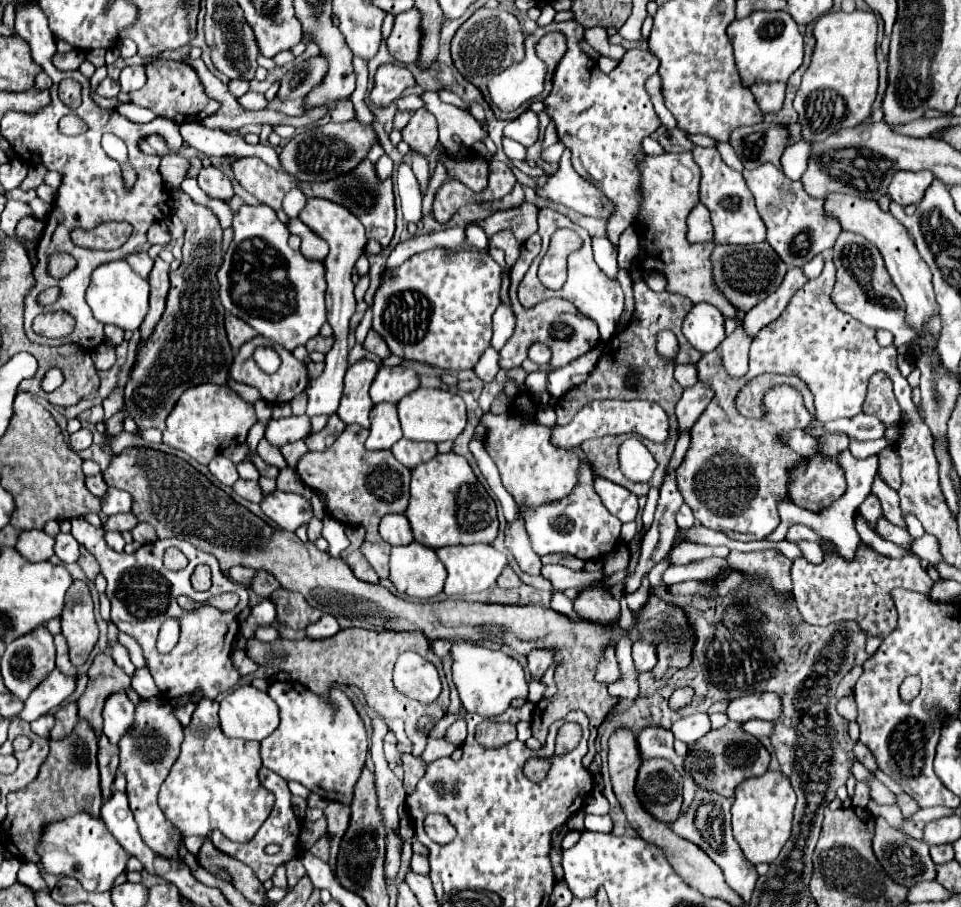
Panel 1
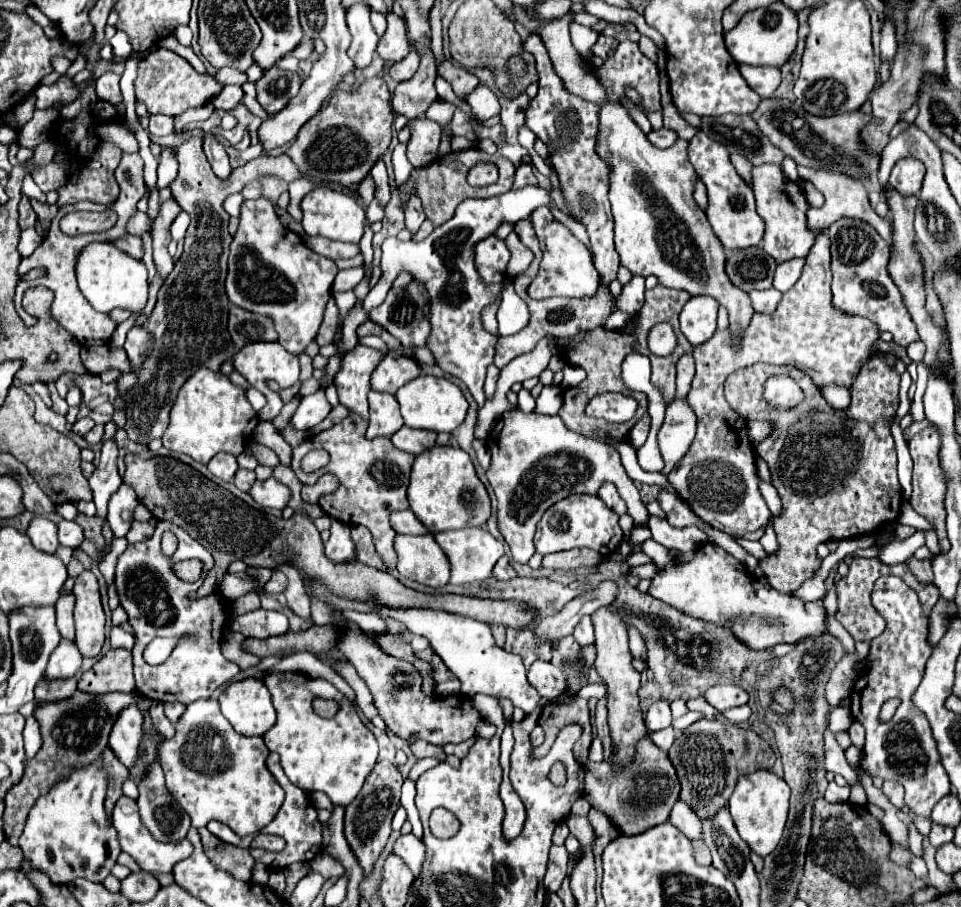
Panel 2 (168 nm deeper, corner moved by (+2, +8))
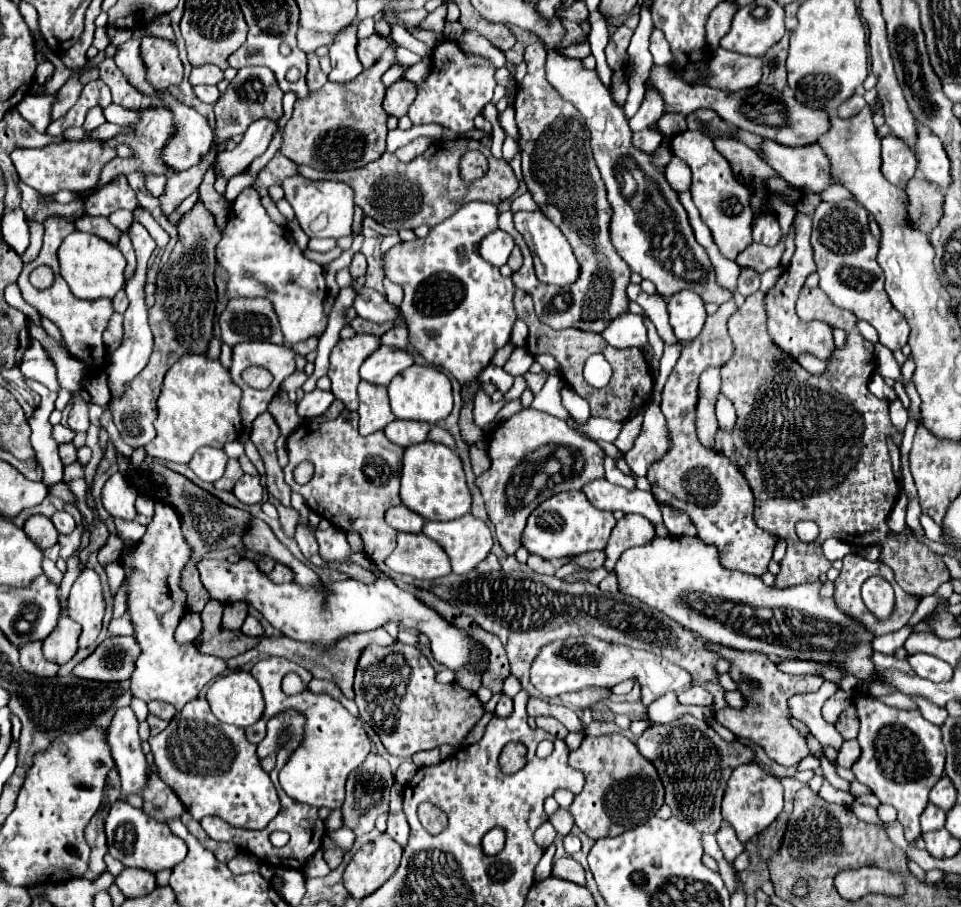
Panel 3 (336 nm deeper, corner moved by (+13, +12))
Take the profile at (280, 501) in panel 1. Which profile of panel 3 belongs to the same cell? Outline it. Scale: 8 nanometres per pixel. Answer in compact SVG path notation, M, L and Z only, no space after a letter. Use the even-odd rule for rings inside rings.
M244 474L236 486L234 486L234 496L244 502L244 504L258 504L262 500L262 484L260 484L260 476L250 476L250 474Z

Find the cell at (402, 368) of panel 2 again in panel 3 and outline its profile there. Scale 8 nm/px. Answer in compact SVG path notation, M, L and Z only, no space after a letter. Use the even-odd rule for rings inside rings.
M380 346L376 352L372 352L364 364L360 366L360 378L368 380L372 384L380 384L380 386L388 386L390 380L406 370L408 366L412 366L412 354L408 350L400 350L400 348L390 348L390 346Z

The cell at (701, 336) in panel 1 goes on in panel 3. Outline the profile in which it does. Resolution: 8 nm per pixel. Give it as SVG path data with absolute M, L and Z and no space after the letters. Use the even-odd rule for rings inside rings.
M680 290L668 298L668 314L674 336L682 342L694 340L704 326L704 302L692 290Z

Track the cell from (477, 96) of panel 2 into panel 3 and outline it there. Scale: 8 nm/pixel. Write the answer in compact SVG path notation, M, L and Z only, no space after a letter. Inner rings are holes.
M444 40L432 50L432 68L428 78L416 86L418 96L412 102L408 116L412 124L440 124L456 134L464 134L474 128L474 118L482 112L484 104L494 94L496 66L476 54L464 52L456 42Z

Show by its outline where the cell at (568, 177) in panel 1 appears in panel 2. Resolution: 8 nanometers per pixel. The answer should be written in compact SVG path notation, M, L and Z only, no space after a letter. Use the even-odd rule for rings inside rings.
M523 186L519 190L509 190L493 198L465 198L457 206L455 216L437 226L425 240L401 242L399 238L387 238L381 246L382 276L362 302L364 310L370 313L383 303L401 270L407 270L413 274L413 278L423 280L433 302L433 308L429 311L431 336L427 340L427 348L433 352L437 366L445 374L451 374L467 384L479 408L485 402L483 382L487 366L493 362L497 342L495 336L483 330L481 310L499 294L499 284L483 286L483 282L479 282L473 266L473 248L479 240L491 236L499 228L499 224L529 218L531 210L547 206L549 202L549 192L541 186Z

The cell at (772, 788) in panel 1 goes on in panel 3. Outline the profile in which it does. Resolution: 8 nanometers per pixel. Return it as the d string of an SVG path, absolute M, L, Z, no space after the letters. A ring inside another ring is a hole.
M754 762L742 764L742 766L734 768L734 772L728 780L726 794L722 800L722 816L736 830L738 840L746 844L752 836L760 834L760 830L764 830L766 826L770 826L776 820L776 816L782 812L782 806L784 806L782 798L784 798L784 788L778 778L766 774Z

